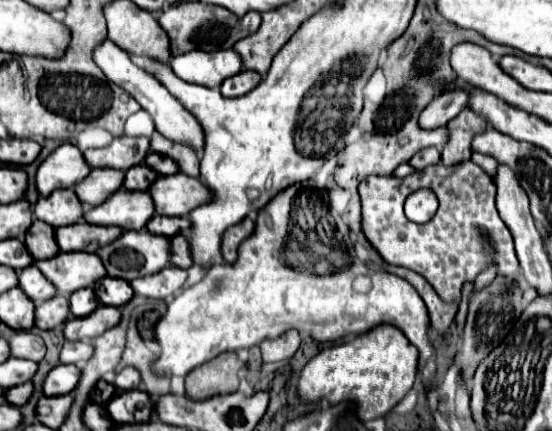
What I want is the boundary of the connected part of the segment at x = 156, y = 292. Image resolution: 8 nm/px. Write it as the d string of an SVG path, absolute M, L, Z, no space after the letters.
M169 265L161 273L145 275L145 277L131 281L131 287L137 295L145 295L151 299L165 299L167 295L181 291L185 279L187 279L187 271L175 265Z

